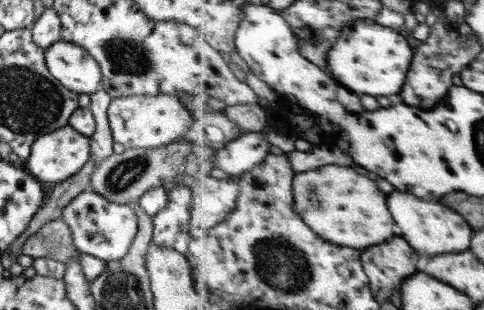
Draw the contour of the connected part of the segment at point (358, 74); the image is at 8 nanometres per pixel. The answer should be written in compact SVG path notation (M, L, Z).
M357 19L344 28L338 45L334 46L330 55L330 65L344 87L354 93L382 97L404 91L414 55L416 51L412 49L408 36L400 35L392 27L380 25L374 19Z

